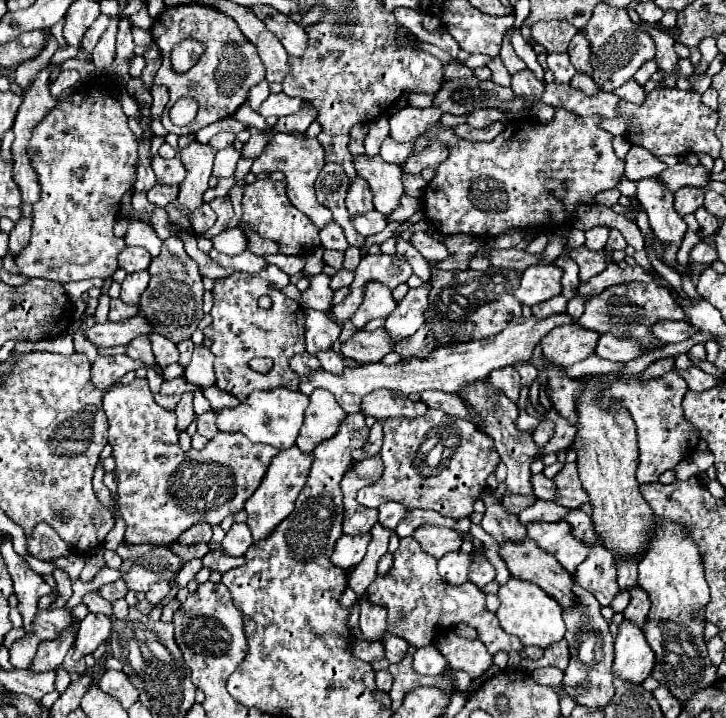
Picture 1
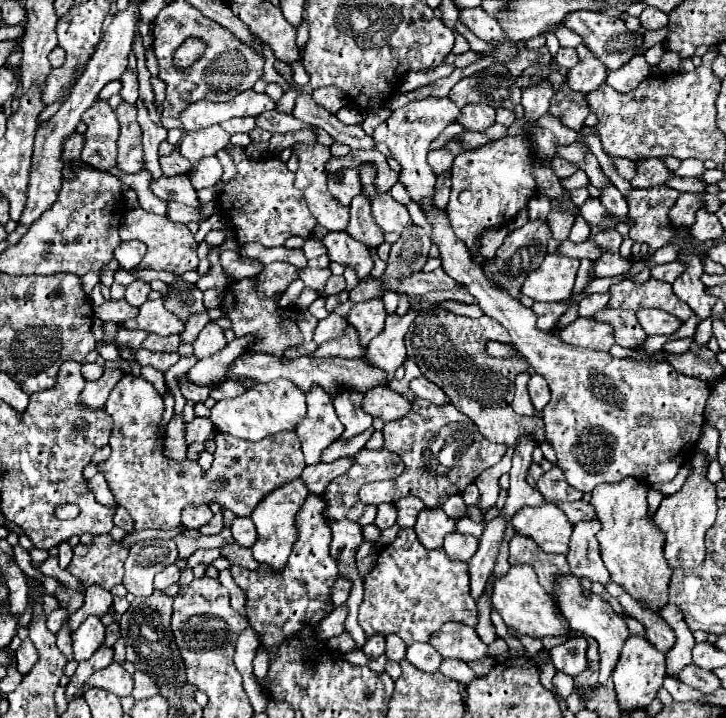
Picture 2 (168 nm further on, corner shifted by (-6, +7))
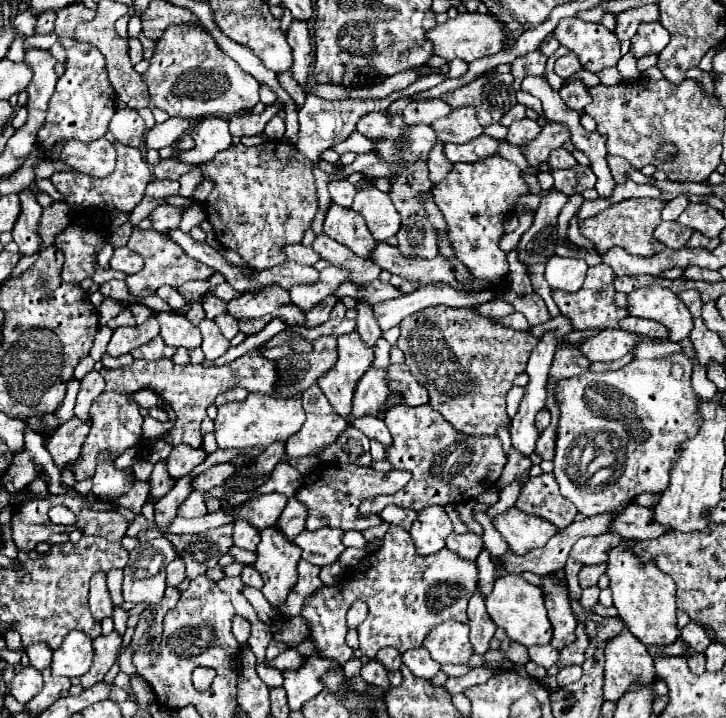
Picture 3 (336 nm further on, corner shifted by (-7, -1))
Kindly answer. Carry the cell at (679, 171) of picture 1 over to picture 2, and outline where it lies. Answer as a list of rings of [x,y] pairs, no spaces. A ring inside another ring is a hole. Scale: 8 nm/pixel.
[[[643,158],[635,162],[635,176],[631,180],[633,188],[651,188],[653,184],[665,184],[671,172],[657,158]]]

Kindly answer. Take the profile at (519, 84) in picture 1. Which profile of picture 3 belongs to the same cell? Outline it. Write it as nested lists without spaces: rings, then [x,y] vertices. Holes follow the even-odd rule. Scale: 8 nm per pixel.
[[[522,118],[518,122],[512,122],[512,126],[508,128],[508,134],[506,134],[506,140],[512,146],[520,146],[520,144],[532,142],[538,134],[540,134],[540,124],[532,118]]]

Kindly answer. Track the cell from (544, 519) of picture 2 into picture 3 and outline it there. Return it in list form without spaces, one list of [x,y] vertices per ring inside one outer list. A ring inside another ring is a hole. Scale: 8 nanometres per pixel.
[[[508,508],[496,518],[494,526],[504,536],[510,552],[514,554],[524,554],[540,548],[558,532],[558,528],[548,520],[520,512],[518,508]]]

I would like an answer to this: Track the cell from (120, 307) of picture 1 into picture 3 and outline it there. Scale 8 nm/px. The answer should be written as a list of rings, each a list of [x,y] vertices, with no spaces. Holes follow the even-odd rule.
[[[124,308],[116,318],[112,318],[112,320],[108,322],[108,326],[110,326],[112,330],[118,328],[118,326],[132,326],[132,324],[136,324],[136,322],[134,322],[134,316],[130,314],[128,308]]]

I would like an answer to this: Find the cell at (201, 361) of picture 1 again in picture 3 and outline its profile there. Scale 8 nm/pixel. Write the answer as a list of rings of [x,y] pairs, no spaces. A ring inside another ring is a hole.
[[[202,320],[200,322],[200,332],[202,332],[202,352],[206,356],[206,360],[216,360],[218,356],[222,356],[230,342],[222,336],[220,328],[214,324],[214,320]]]

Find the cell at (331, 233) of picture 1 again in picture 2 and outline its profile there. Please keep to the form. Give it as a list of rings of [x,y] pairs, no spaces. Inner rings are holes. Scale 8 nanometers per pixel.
[[[327,232],[323,236],[323,246],[327,248],[327,256],[331,262],[351,266],[357,274],[357,280],[367,280],[373,270],[373,258],[365,244],[351,240],[347,232]]]

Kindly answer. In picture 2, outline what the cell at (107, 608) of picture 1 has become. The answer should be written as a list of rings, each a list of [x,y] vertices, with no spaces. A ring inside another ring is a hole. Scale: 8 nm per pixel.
[[[49,556],[49,558],[41,564],[41,574],[61,580],[63,584],[67,584],[67,588],[77,588],[77,586],[79,586],[79,582],[77,582],[67,570],[63,570],[63,568],[57,564],[57,558],[55,558],[55,556]]]

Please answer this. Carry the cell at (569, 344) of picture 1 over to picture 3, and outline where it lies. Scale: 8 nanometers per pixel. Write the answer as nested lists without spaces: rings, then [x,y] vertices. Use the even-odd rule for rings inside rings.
[[[600,330],[592,338],[584,338],[580,342],[580,352],[590,362],[614,362],[632,350],[636,344],[636,336],[624,330]]]

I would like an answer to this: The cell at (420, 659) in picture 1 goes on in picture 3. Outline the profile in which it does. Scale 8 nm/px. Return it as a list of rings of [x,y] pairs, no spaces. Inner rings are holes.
[[[416,648],[416,650],[404,652],[402,662],[410,668],[410,672],[414,676],[424,678],[424,680],[432,680],[440,672],[440,664],[430,658],[426,648]]]

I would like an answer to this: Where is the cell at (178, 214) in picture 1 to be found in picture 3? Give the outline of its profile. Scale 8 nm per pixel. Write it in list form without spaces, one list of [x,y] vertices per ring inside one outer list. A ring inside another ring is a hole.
[[[206,116],[202,122],[192,128],[190,138],[194,140],[194,148],[180,150],[178,160],[184,164],[206,164],[212,156],[232,144],[232,136],[228,132],[228,120],[218,116]]]

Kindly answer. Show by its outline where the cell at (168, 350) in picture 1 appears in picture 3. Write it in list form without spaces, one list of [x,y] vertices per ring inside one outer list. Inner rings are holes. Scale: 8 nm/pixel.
[[[156,336],[156,338],[154,338],[154,340],[150,340],[148,344],[144,344],[144,346],[136,348],[136,350],[132,350],[130,354],[132,354],[134,358],[158,360],[158,358],[172,358],[172,356],[174,356],[174,352],[176,352],[176,348],[166,346],[166,344],[162,342],[162,338],[160,338],[160,336]]]

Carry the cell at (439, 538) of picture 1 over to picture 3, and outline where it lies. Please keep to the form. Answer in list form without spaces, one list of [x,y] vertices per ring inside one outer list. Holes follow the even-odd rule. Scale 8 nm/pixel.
[[[432,506],[424,508],[424,512],[418,512],[418,518],[410,528],[410,536],[420,556],[440,552],[446,546],[446,536],[450,534],[452,534],[452,522],[442,506]]]

